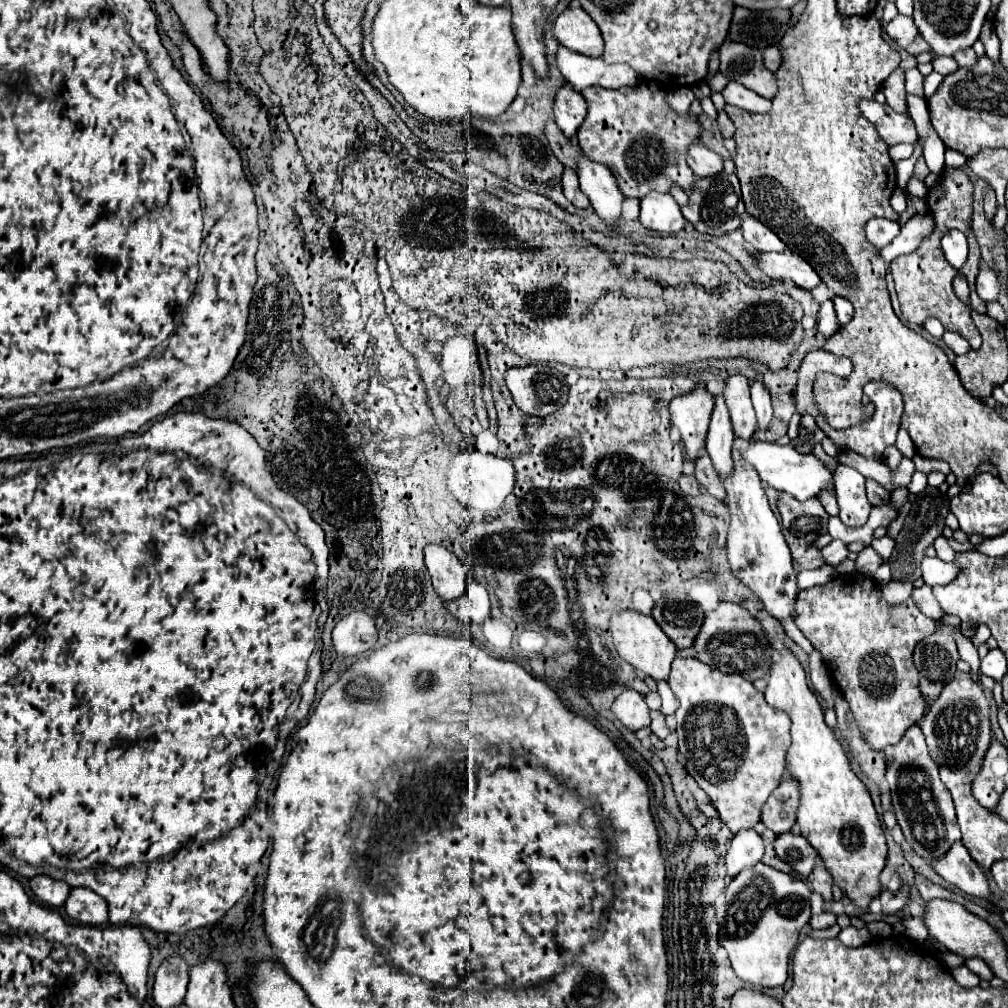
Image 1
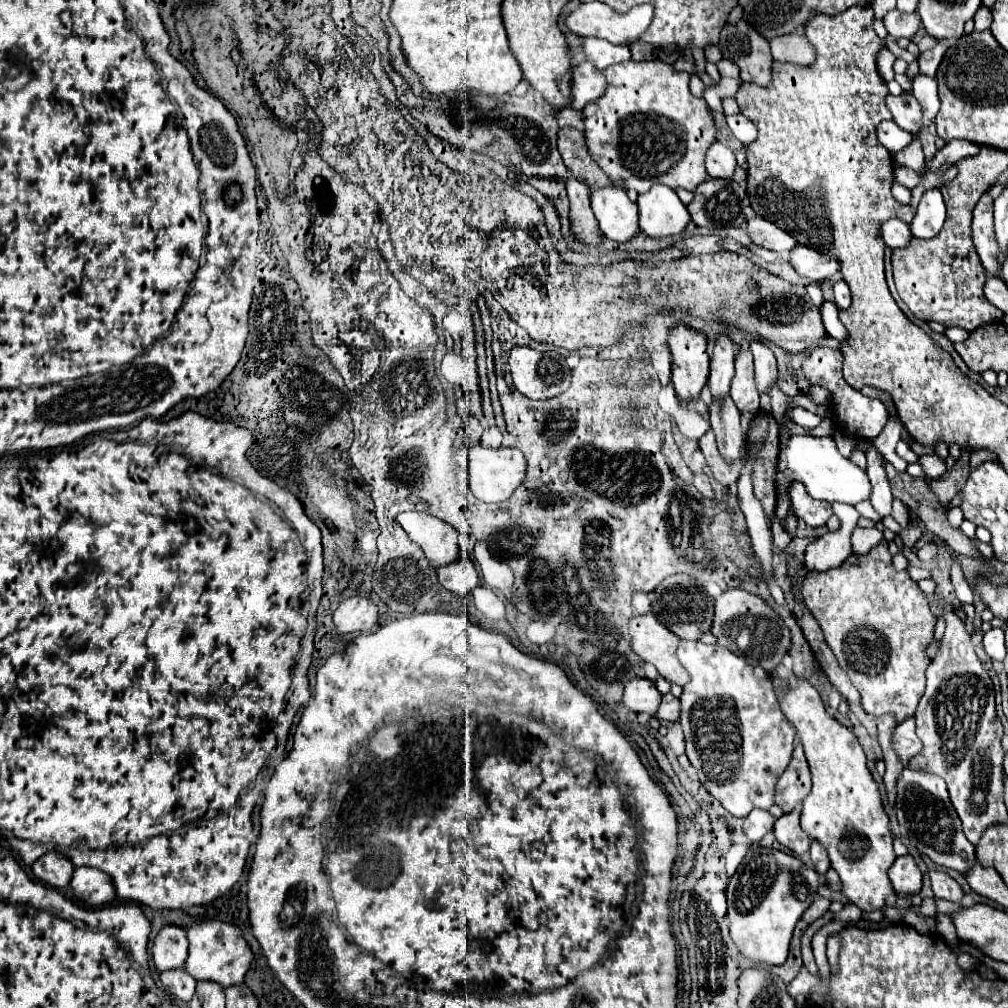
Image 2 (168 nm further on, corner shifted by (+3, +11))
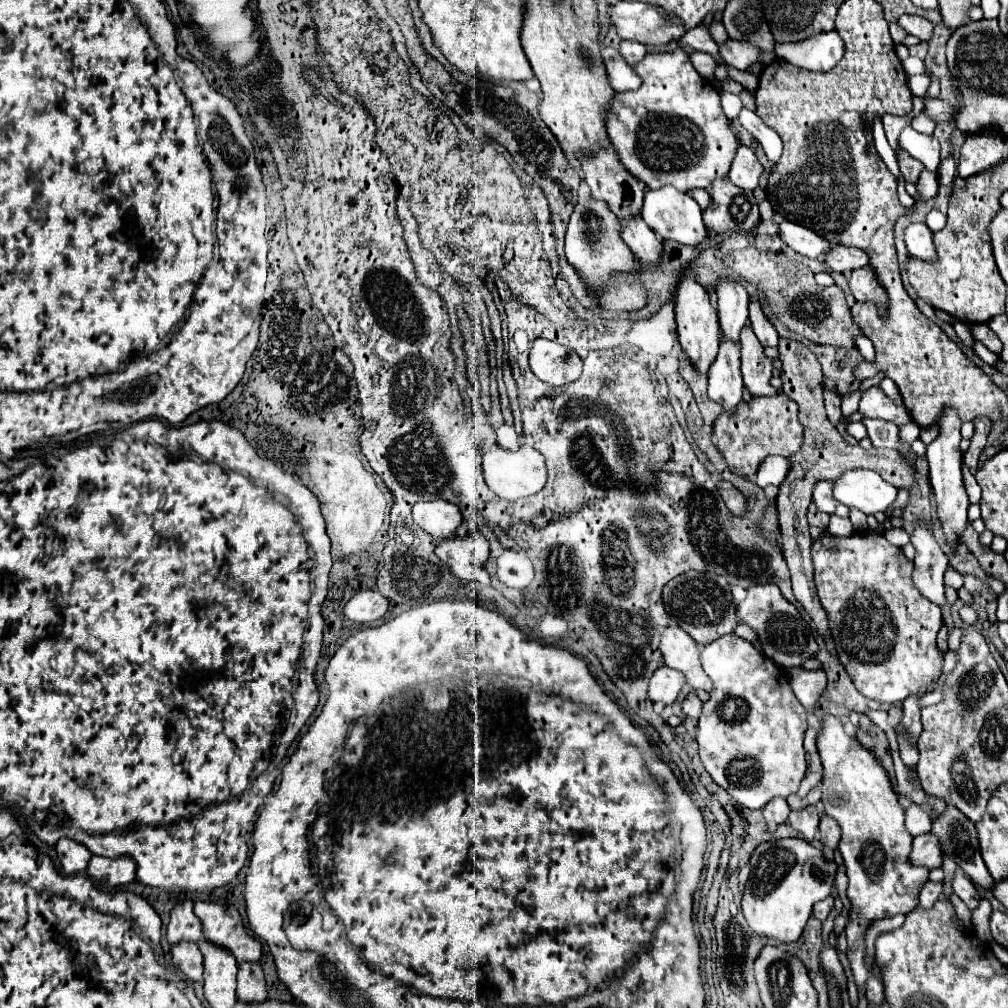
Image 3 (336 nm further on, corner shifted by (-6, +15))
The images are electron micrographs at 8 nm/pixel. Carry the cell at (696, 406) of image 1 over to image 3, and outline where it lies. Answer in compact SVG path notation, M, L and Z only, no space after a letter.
M693 277L681 279L681 283L677 287L675 321L677 321L677 335L679 335L679 343L683 347L683 353L689 357L689 361L697 369L697 373L707 375L709 367L711 367L711 363L719 351L721 331L717 331L717 327L719 327L717 313L715 313L715 307L711 305L709 293Z

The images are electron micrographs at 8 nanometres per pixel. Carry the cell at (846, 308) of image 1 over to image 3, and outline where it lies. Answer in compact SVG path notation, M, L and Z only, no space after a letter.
M861 267L851 273L849 277L849 289L855 297L855 301L875 301L885 307L885 291L881 285L877 285L877 279L873 277L873 269Z

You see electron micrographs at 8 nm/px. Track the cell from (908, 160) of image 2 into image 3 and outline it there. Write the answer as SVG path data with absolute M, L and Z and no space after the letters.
M925 113L913 117L913 127L919 131L919 133L925 133L925 135L933 135L933 129L935 129L935 123L929 121L929 117L925 117Z

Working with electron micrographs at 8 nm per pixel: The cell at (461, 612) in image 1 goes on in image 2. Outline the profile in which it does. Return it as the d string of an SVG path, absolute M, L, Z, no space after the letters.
M462 555L454 561L454 565L442 565L436 569L440 585L456 595L470 595L474 587L478 587L478 573L468 555Z

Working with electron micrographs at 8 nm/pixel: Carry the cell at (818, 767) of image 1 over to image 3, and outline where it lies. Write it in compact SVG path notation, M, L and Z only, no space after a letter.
M833 715L823 717L821 731L817 735L817 749L823 763L821 803L825 815L833 817L841 827L839 851L843 855L849 877L847 897L855 911L845 929L849 941L847 957L857 987L865 991L869 969L863 963L863 933L867 929L867 923L883 917L893 917L897 913L913 911L917 907L917 897L923 883L927 881L929 871L913 869L913 865L909 865L907 861L913 837L903 825L905 813L897 803L897 795L891 787L887 771L877 761L873 751L861 745L857 737L847 735L843 723Z

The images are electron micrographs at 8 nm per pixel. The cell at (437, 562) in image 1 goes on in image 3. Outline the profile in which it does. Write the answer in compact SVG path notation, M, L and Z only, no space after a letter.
M437 499L415 503L413 521L435 541L445 541L457 537L457 527L461 525L463 517L457 505Z

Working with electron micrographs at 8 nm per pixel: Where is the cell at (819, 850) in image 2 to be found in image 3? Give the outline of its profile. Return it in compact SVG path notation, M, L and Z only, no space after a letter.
M821 817L821 823L819 823L819 833L821 833L821 843L823 847L829 847L829 849L837 849L837 843L839 843L839 829L837 829L837 823L831 819L831 817Z

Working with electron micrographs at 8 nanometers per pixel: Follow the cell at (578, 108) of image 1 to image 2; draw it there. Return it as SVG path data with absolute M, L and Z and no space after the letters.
M584 61L582 65L574 67L574 79L572 79L574 101L572 101L572 107L584 109L586 103L604 95L606 85L608 83L604 81L604 75L592 65L592 61Z

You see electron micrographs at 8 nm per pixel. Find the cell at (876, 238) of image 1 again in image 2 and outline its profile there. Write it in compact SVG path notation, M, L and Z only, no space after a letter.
M890 219L886 223L882 223L882 237L886 241L888 247L892 249L904 249L910 245L910 239L912 239L912 233L910 233L910 227L900 221L900 219Z

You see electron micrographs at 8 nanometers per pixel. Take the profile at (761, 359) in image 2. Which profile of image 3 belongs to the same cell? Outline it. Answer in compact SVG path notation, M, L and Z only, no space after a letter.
M751 301L749 321L751 321L751 329L755 331L755 335L761 341L761 345L765 345L765 347L777 347L779 345L779 335L773 329L773 325L769 323L769 319L763 315L761 305L757 301Z

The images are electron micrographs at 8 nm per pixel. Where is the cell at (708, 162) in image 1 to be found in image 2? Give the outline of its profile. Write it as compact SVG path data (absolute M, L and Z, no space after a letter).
M714 143L706 153L706 171L712 179L732 179L736 171L736 157L732 149L722 143Z

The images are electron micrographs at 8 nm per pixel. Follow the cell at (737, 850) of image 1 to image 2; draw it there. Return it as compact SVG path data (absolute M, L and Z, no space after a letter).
M754 809L744 821L744 833L752 843L758 843L774 825L774 817L766 809Z

